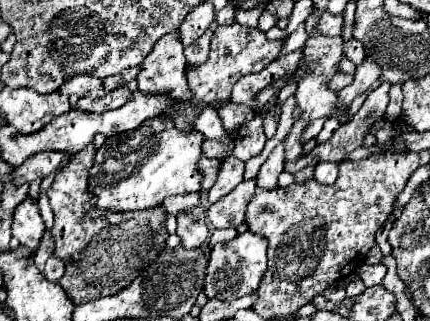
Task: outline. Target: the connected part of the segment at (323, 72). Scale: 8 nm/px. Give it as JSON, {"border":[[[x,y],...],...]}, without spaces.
{"border":[[[314,31],[314,35],[310,35],[310,39],[304,45],[304,67],[306,67],[306,79],[300,79],[298,83],[298,91],[296,91],[296,99],[298,99],[298,107],[302,109],[300,119],[296,119],[290,135],[284,139],[286,145],[286,161],[296,161],[300,159],[300,151],[302,151],[302,143],[300,143],[300,135],[304,131],[304,127],[308,123],[312,123],[318,117],[338,117],[340,123],[348,123],[352,119],[352,115],[348,113],[348,105],[338,105],[338,95],[334,91],[328,89],[328,81],[332,79],[332,75],[338,71],[338,61],[344,55],[342,51],[344,41],[336,39],[336,37],[324,37],[318,35],[318,31]]]}

